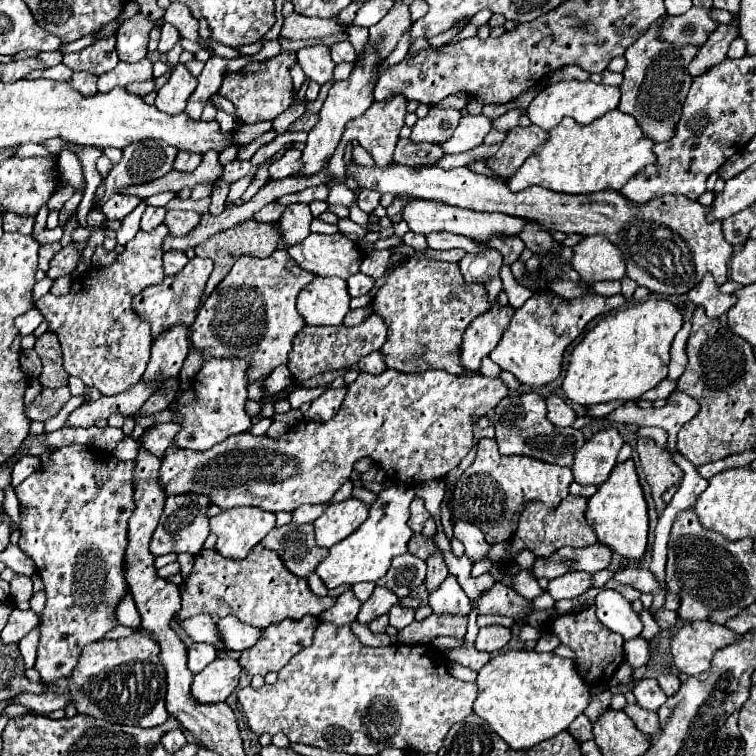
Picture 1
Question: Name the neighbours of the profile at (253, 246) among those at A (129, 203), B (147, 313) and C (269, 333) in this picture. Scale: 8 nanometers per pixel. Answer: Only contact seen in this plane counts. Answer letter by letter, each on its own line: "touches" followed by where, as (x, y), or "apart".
A: apart
B: touches (209, 274)
C: touches (231, 268)

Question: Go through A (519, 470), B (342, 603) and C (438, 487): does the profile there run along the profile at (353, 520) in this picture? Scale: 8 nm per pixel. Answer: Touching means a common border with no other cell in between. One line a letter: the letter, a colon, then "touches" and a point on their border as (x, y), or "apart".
A: apart
B: apart
C: apart

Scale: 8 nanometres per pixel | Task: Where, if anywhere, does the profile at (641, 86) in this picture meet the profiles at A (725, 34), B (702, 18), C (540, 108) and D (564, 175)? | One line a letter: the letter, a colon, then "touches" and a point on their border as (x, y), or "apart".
A: touches (689, 63)
B: touches (669, 42)
C: touches (619, 98)
D: touches (637, 124)

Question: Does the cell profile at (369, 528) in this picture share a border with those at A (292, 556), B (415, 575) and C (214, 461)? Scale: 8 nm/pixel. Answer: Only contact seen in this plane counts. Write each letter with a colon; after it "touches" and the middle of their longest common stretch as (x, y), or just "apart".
A: touches (321, 560)
B: touches (389, 566)
C: touches (401, 482)

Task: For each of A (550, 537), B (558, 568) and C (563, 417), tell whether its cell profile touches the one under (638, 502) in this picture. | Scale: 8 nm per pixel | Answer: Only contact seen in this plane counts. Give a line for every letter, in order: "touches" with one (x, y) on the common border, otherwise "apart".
A: touches (587, 521)
B: touches (605, 545)
C: apart

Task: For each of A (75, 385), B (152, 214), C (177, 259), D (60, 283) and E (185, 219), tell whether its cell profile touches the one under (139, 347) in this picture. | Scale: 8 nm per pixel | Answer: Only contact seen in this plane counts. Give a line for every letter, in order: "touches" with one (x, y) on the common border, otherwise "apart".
A: touches (79, 378)
B: touches (152, 229)
C: touches (162, 264)
D: touches (66, 293)
E: touches (166, 227)

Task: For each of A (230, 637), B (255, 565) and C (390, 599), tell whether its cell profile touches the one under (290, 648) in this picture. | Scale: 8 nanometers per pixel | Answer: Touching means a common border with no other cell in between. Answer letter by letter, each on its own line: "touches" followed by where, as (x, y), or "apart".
A: touches (255, 642)
B: touches (292, 619)
C: apart

